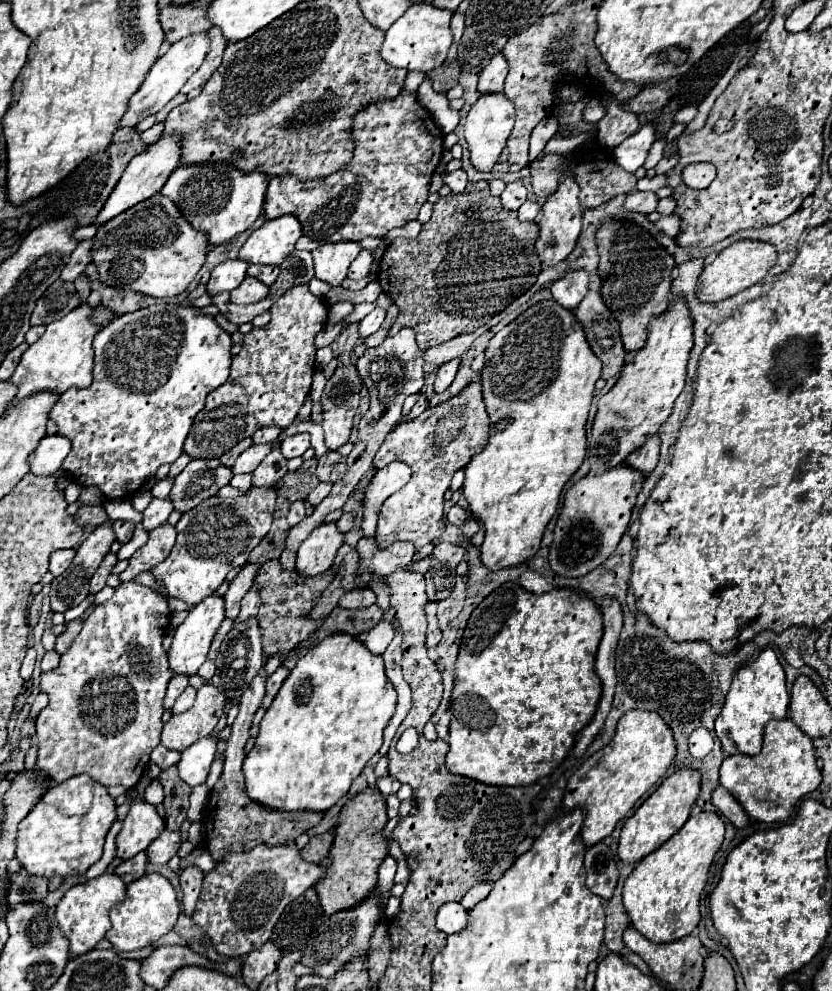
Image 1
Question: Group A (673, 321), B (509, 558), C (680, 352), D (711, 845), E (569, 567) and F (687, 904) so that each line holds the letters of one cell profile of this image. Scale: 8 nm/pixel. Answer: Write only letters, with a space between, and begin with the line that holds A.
A C
B
D F
E

